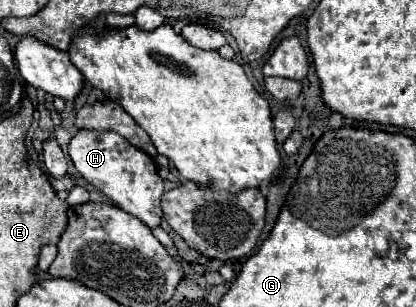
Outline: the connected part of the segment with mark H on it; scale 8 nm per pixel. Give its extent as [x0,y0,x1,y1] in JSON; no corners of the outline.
[69,130,163,228]

